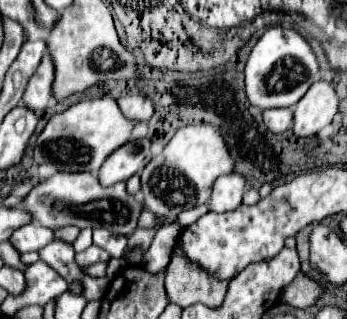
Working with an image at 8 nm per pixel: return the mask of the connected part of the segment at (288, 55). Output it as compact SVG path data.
M270 28L252 48L244 68L246 98L260 110L290 108L300 96L318 80L318 62L310 50L310 44L296 32L286 28Z

